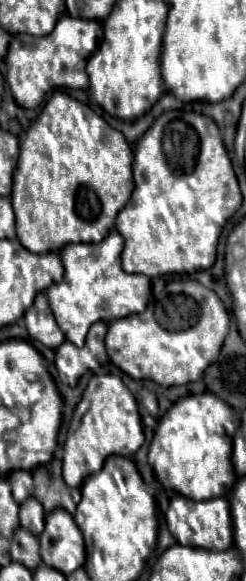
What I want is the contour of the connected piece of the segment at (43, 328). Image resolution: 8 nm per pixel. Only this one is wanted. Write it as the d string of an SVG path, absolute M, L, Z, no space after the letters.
M40 292L36 296L32 308L28 308L28 312L24 314L24 320L26 320L28 334L34 340L42 342L46 348L56 350L64 342L64 334L58 328L54 316L52 316L52 310L48 306L48 300L46 300L44 292Z

